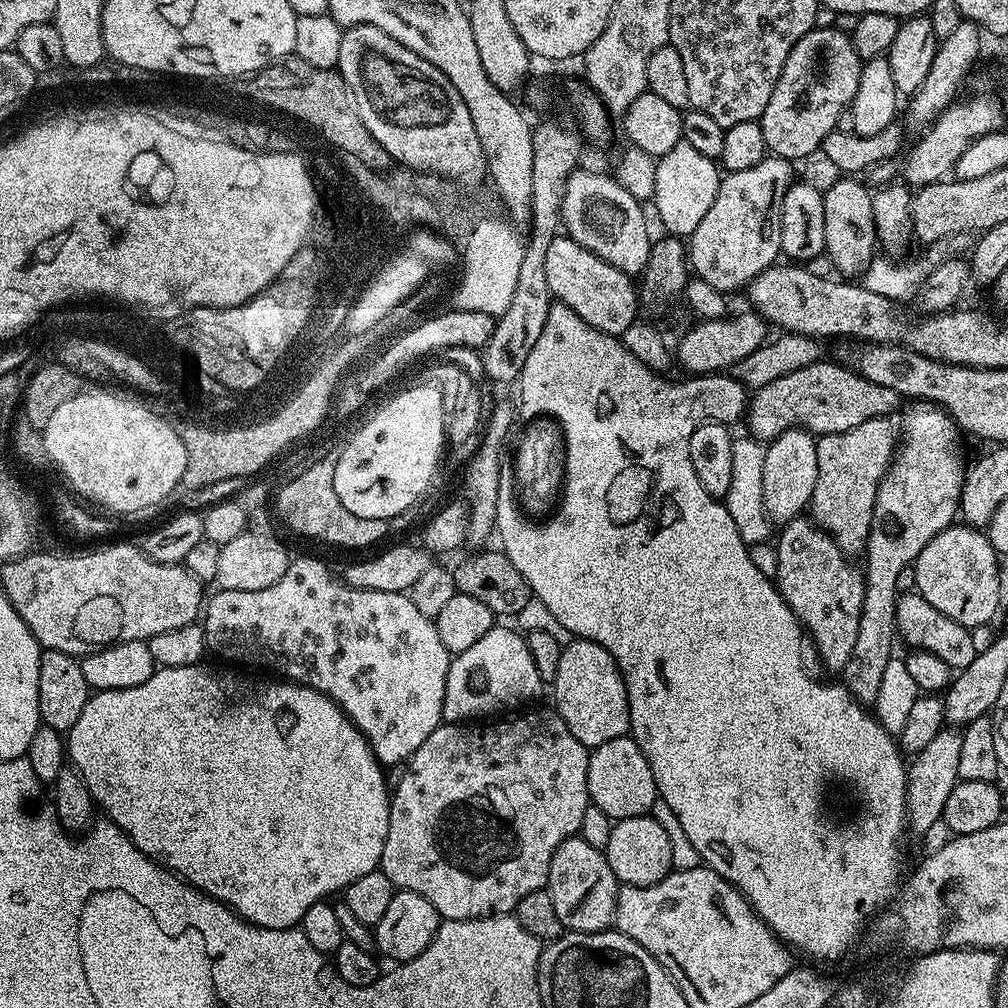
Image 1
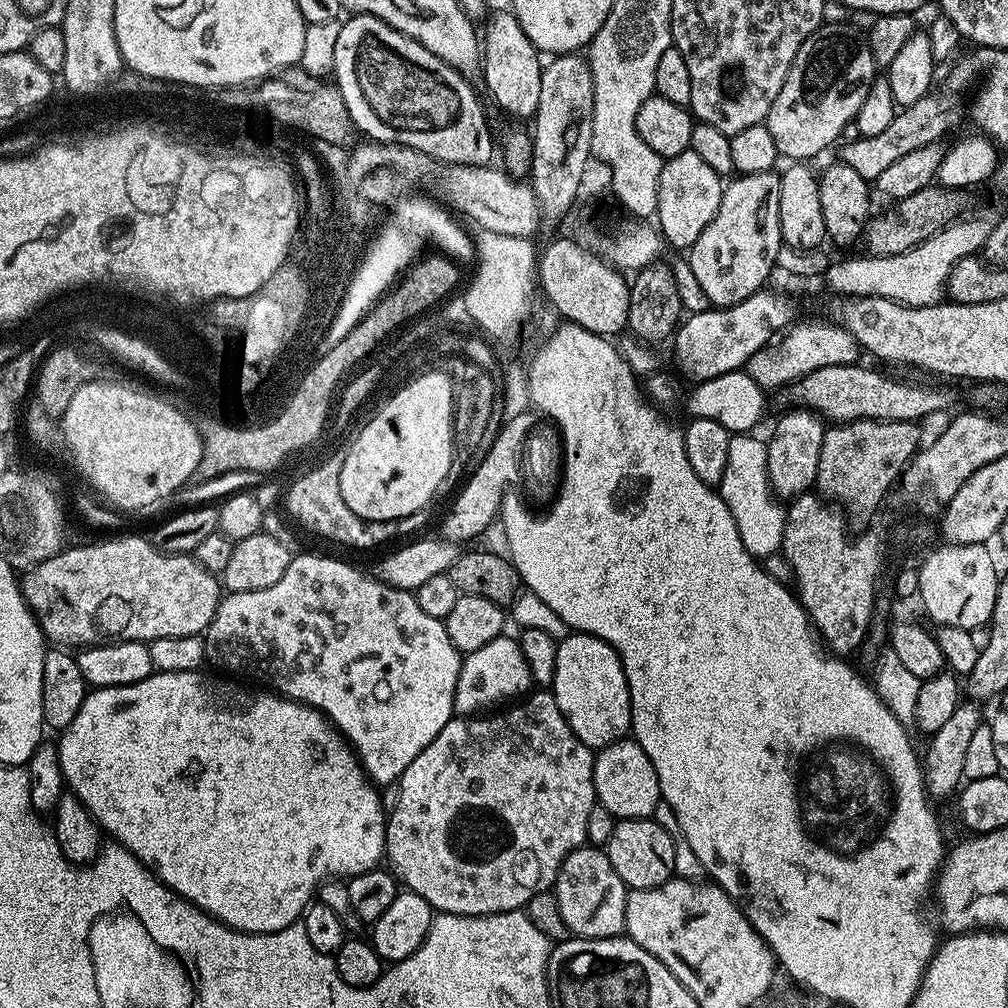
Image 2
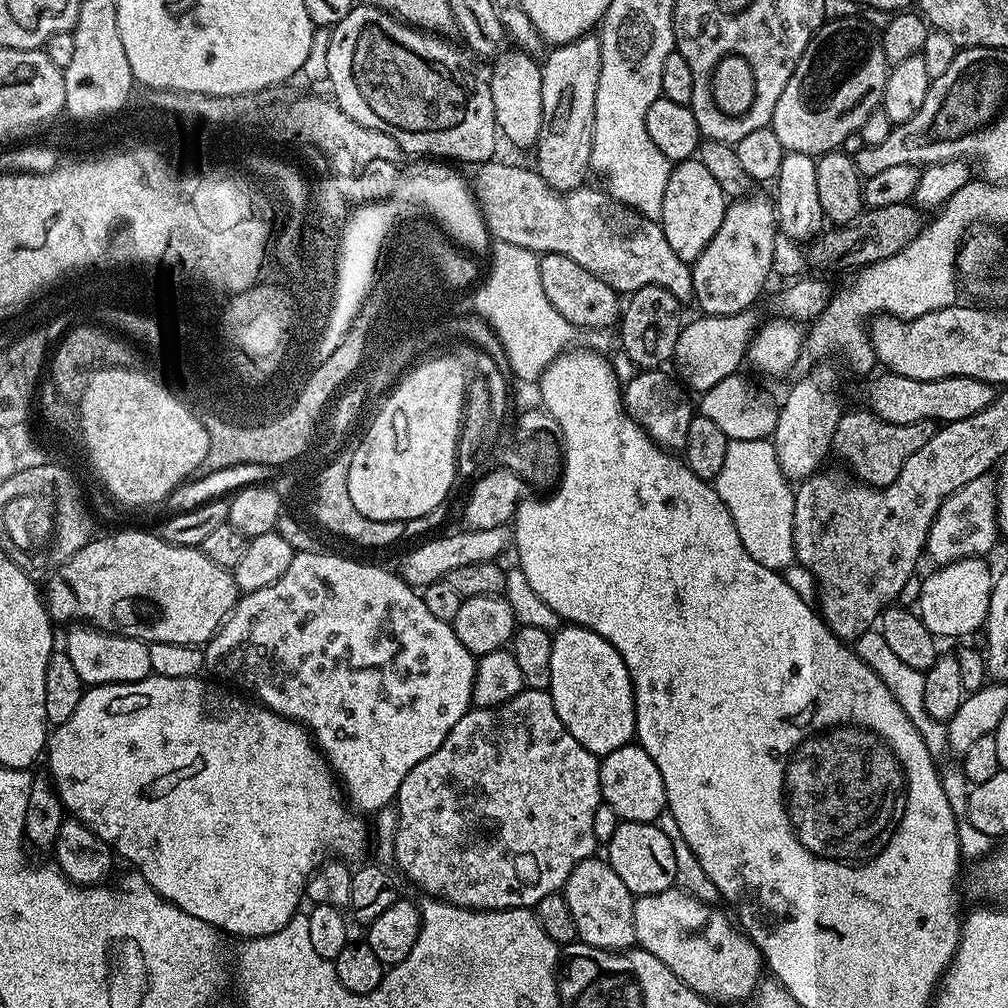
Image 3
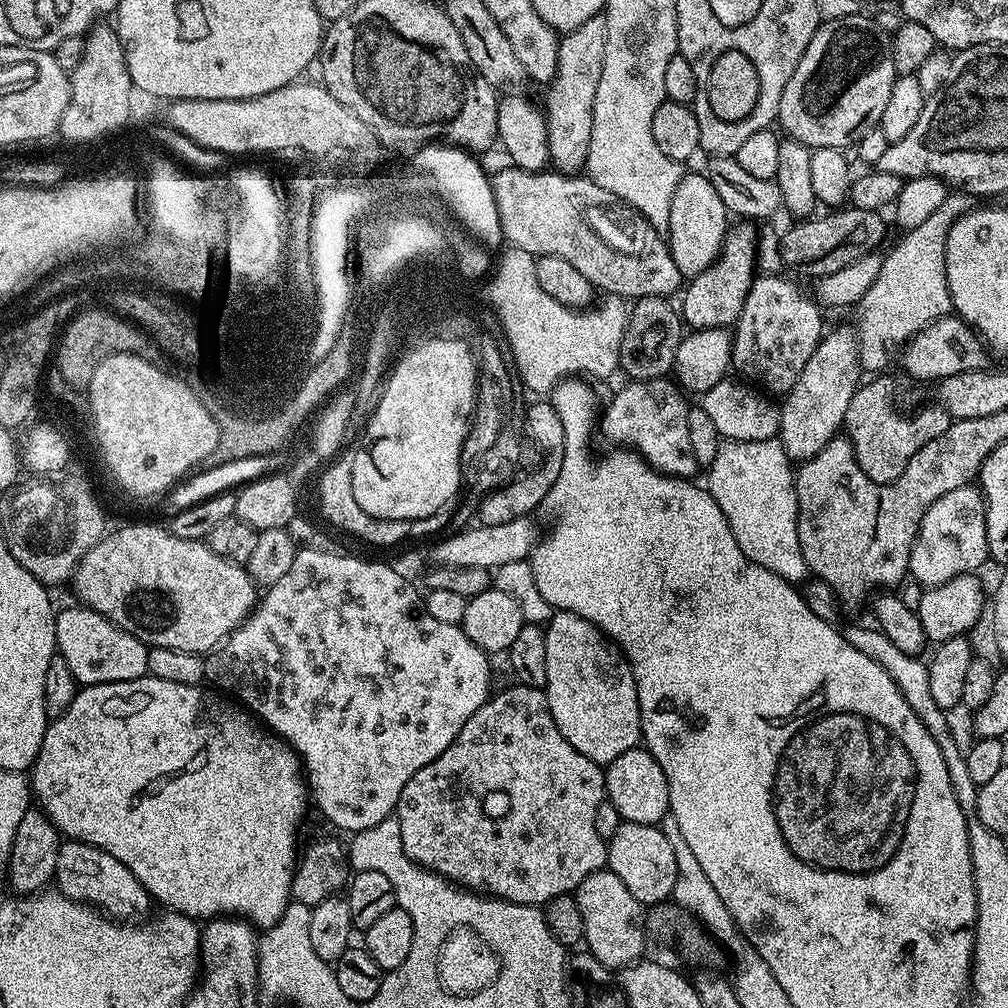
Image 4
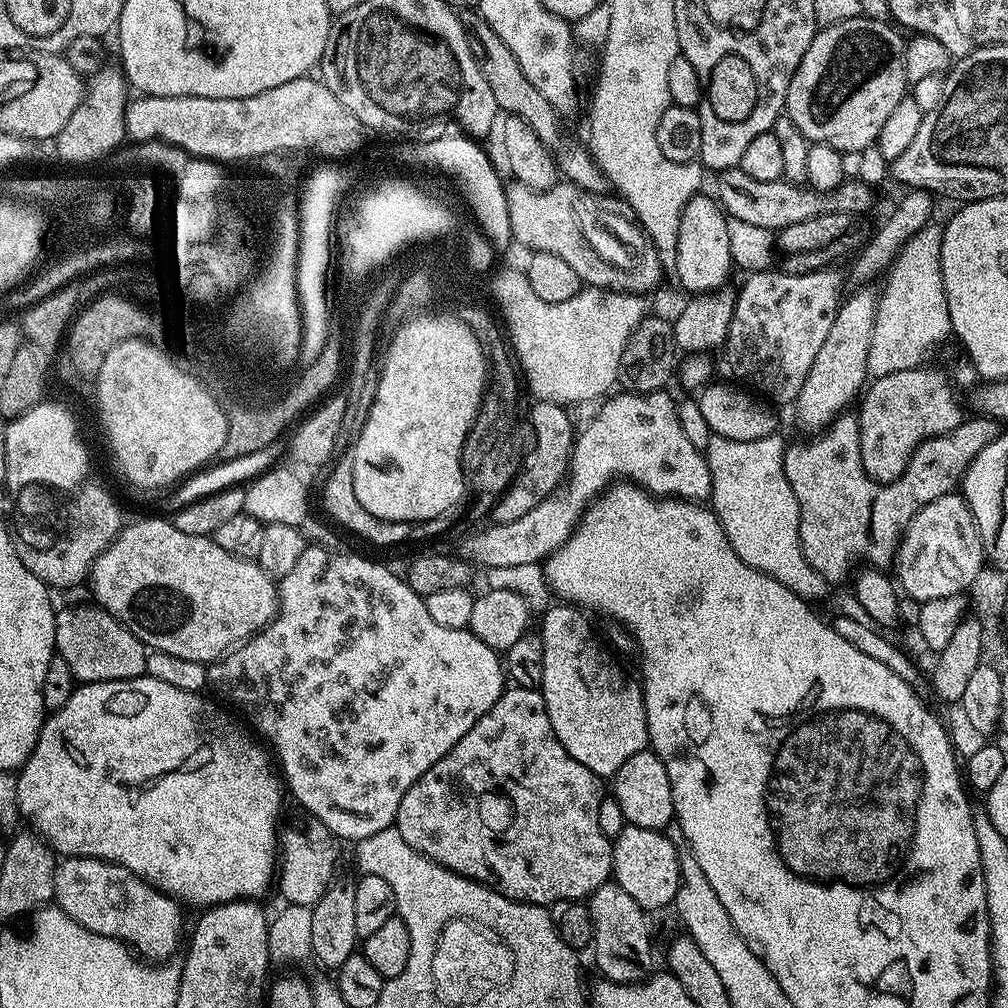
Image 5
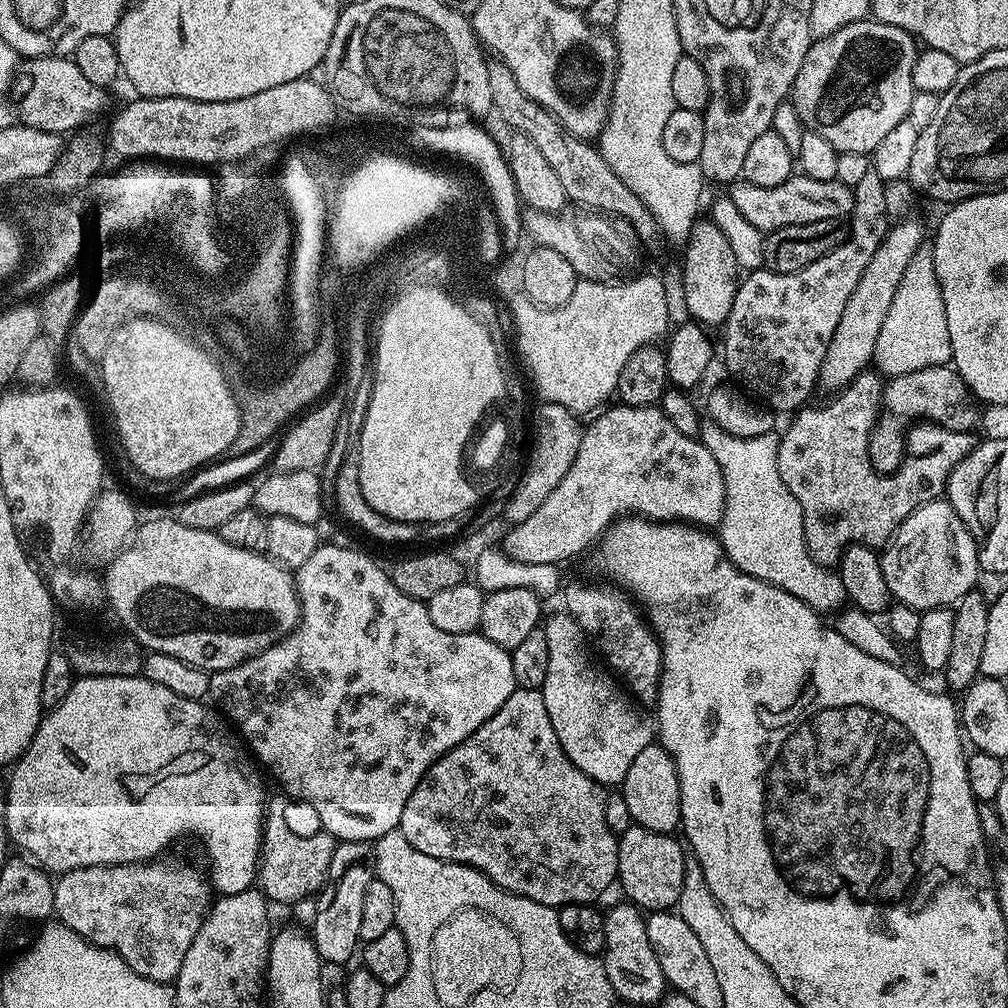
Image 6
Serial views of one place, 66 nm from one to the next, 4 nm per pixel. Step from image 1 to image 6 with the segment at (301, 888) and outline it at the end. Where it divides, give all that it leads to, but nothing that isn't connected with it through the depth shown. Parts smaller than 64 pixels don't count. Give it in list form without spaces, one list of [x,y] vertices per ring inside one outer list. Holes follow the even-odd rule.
[[[140,674],[137,676],[80,676],[70,686],[70,694],[66,694],[66,698],[62,698],[62,702],[58,702],[58,706],[41,719],[30,746],[24,755],[15,761],[12,770],[12,777],[8,780],[8,797],[6,797],[8,839],[15,847],[17,844],[18,847],[25,848],[29,852],[27,855],[49,874],[63,874],[70,870],[89,868],[95,864],[147,862],[167,853],[164,851],[179,836],[197,836],[208,851],[209,869],[207,868],[207,871],[210,873],[210,883],[220,896],[238,894],[242,890],[253,887],[257,879],[260,843],[264,837],[266,815],[261,769],[254,763],[249,749],[237,739],[233,729],[222,719],[221,713],[204,700],[182,698],[182,694],[174,694],[174,690],[166,690],[166,686],[158,686],[158,682],[150,682]]]

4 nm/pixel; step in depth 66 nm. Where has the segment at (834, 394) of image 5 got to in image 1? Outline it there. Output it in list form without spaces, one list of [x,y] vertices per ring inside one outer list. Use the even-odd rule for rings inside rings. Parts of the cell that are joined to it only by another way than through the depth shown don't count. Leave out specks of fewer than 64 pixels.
[[[787,428],[766,444],[766,463],[762,473],[762,502],[773,525],[795,520],[811,505],[814,482],[818,482],[817,437],[802,428]]]

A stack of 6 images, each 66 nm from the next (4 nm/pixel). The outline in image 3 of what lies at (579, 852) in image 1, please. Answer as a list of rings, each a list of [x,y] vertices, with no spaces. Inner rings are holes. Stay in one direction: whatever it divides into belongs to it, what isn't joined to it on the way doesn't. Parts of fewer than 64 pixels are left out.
[[[607,859],[578,862],[563,886],[562,895],[566,898],[566,906],[570,906],[570,914],[574,914],[576,934],[583,943],[607,952],[622,952],[636,944],[635,899],[632,892],[626,890],[622,878],[614,874]]]

